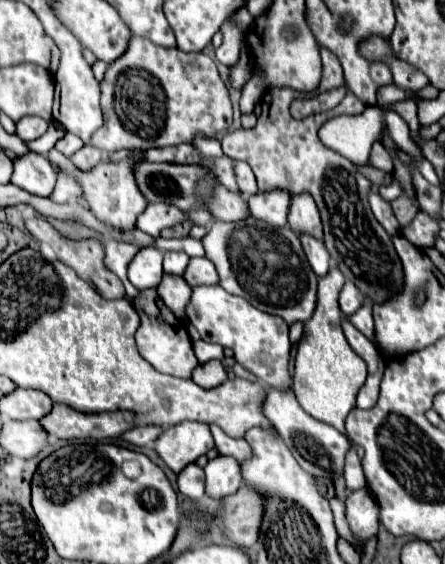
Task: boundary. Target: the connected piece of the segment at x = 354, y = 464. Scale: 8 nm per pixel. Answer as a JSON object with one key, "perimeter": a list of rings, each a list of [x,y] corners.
{"perimeter":[[[354,443],[346,455],[343,476],[345,479],[346,487],[350,492],[354,492],[366,486],[366,480],[364,477],[361,460],[355,451]]]}

